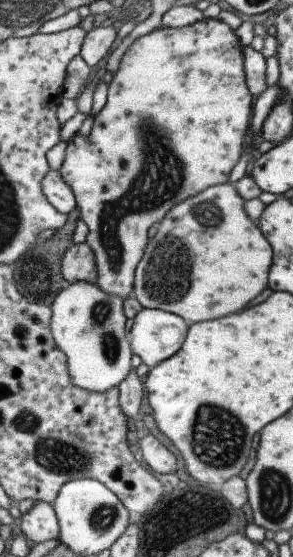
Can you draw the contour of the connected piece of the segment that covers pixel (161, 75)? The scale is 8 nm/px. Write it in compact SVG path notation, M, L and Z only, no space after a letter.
M204 18L199 22L179 28L161 26L153 32L141 36L139 40L131 45L131 48L128 48L118 71L113 74L112 81L108 85L106 107L94 116L89 137L83 138L83 136L76 133L68 141L66 159L60 173L63 175L65 182L72 186L76 194L78 207L82 212L82 219L90 228L87 243L93 247L96 256L100 274L98 285L106 293L117 295L122 299L127 298L127 296L131 297L135 293L136 270L141 262L141 254L143 254L143 248L145 248L145 242L147 242L147 230L149 230L151 224L159 222L172 206L179 204L181 201L200 193L210 186L228 182L229 173L241 156L242 149L248 139L245 134L247 134L247 122L249 122L251 105L254 99L245 82L243 63L242 47L237 41L234 30L219 19Z

